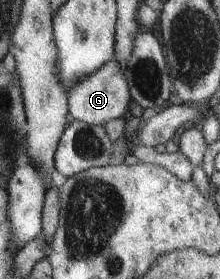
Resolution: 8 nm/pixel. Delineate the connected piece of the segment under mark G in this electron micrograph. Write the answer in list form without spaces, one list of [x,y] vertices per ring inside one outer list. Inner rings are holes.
[[[115,59],[107,61],[90,75],[82,76],[67,90],[67,94],[70,102],[70,115],[75,120],[88,122],[88,125],[104,126],[110,120],[122,118],[132,101],[127,79]]]

